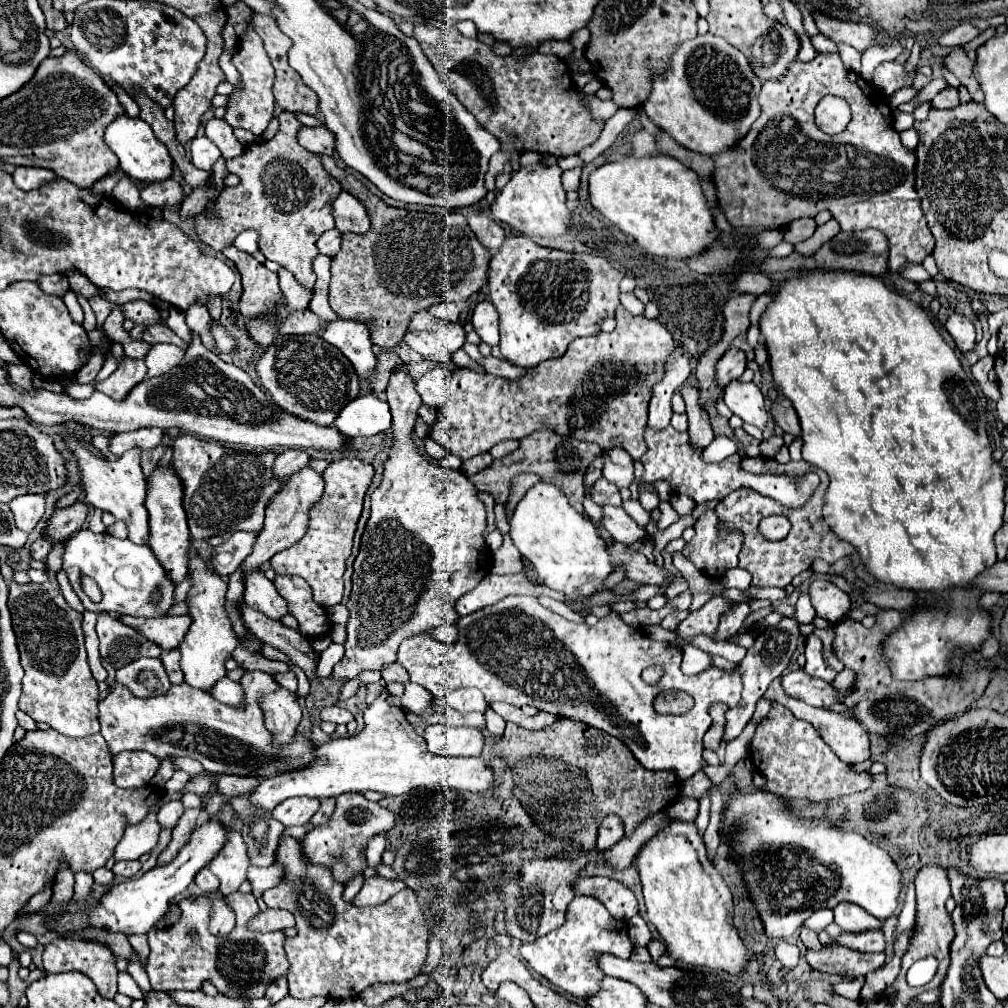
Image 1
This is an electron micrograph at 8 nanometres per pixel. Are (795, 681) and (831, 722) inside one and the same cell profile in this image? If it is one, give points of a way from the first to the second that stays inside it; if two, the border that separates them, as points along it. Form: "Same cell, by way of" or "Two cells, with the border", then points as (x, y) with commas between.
Two cells, with the border (781, 677), (782, 688), (784, 688), (784, 692), (788, 696), (803, 700), (810, 706), (824, 707)

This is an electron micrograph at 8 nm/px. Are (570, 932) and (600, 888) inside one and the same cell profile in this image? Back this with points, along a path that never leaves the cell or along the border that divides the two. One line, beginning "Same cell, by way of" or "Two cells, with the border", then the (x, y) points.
Two cells, with the border (575, 897), (589, 896), (595, 898), (604, 904), (614, 918), (627, 923)

